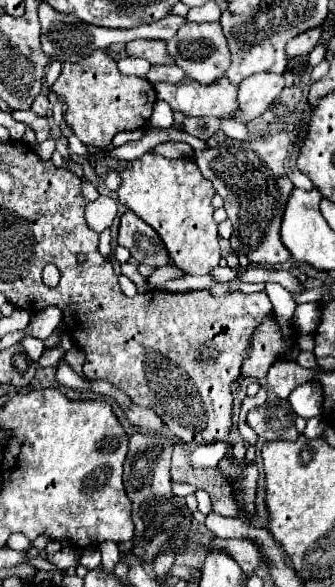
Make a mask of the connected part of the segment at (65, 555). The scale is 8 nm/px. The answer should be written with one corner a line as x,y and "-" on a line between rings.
70,548
68,552
56,552
56,554
46,554
46,558
50,562
54,562
58,568
70,568
70,566
78,566
80,564
80,554
78,550

